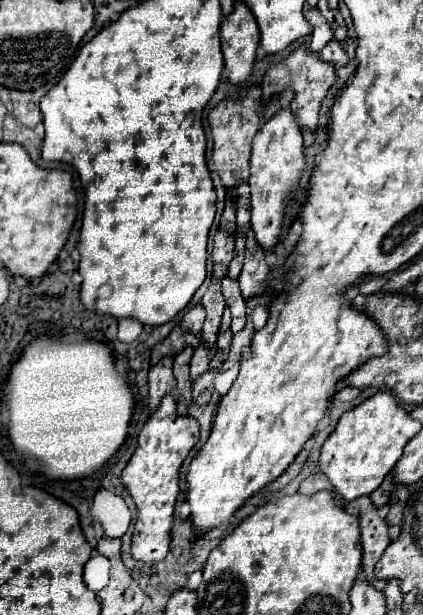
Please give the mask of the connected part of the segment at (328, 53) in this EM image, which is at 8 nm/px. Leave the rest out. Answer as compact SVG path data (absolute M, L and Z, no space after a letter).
M332 38L332 40L324 46L324 50L322 50L320 56L322 56L322 60L328 60L330 64L336 64L336 66L344 66L344 64L348 62L346 52L344 52L342 44L340 44L336 38Z

